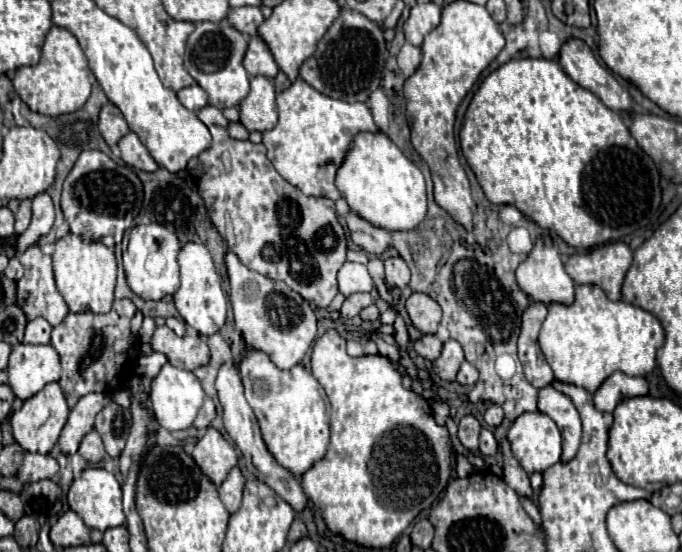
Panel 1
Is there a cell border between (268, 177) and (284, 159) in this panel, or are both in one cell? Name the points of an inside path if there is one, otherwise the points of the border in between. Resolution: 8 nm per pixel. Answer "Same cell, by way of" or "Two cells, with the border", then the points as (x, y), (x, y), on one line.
Two cells, with the border (262, 143), (266, 147), (268, 160), (270, 160), (276, 172), (286, 182), (296, 186), (296, 188), (299, 188), (308, 196), (324, 197), (335, 201)

